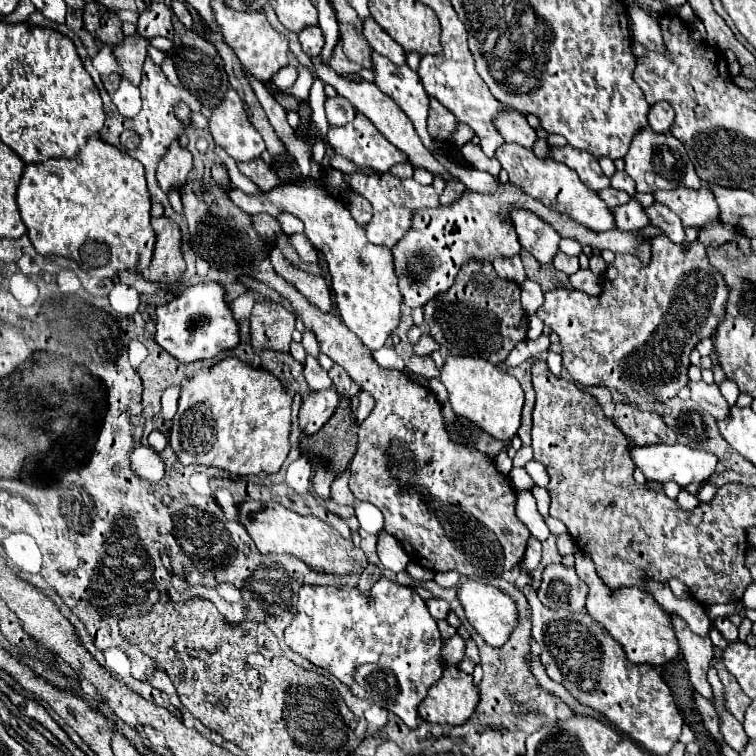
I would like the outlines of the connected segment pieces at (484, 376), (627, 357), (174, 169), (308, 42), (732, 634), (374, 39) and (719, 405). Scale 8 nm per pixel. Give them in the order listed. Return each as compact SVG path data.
M447 357L441 369L441 383L449 391L449 403L453 411L479 425L485 433L499 441L513 441L521 427L521 409L525 403L523 389L515 377L491 365L489 361L475 357Z
M659 235L649 237L649 245L649 263L643 263L637 255L629 253L615 255L615 261L603 273L601 295L587 297L581 291L553 289L545 293L545 301L535 313L551 331L559 335L563 347L563 367L575 383L581 387L603 385L607 389L615 389L627 395L633 405L665 403L689 383L689 353L701 339L713 337L719 321L723 319L727 301L723 277L719 277L707 261L705 245L699 239L675 245L667 235Z
M173 141L167 157L163 157L163 161L159 163L157 183L163 189L163 193L169 195L173 189L183 189L189 171L191 171L191 153L179 147L177 141Z
M307 27L299 33L299 41L309 57L317 57L319 49L323 47L323 33L319 33L319 27Z
M717 617L717 619L715 619L715 627L717 627L725 637L729 637L731 641L737 639L737 627L735 627L727 617Z
M371 17L363 19L363 35L369 41L373 51L391 59L395 65L405 63L405 51L399 49L399 45L395 45L395 41L391 41L391 37L387 37L387 33L383 29L379 29L379 25Z
M691 381L689 385L691 385L691 399L699 407L703 407L707 413L711 413L715 417L715 421L727 421L731 417L729 405L723 399L717 385L707 385L705 381L697 381L697 383Z

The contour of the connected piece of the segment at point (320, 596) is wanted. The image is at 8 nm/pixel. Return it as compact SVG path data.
M381 577L371 593L363 595L357 589L335 589L335 587L313 587L303 585L299 591L297 617L285 629L285 645L311 661L315 667L329 671L341 683L345 683L351 693L359 699L369 699L379 707L395 713L407 727L417 725L417 707L425 699L431 685L435 685L443 673L441 645L443 639L437 631L435 619L429 615L425 601L411 589Z

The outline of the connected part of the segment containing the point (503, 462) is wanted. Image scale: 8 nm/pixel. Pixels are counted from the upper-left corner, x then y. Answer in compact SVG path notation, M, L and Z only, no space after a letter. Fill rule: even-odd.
M507 447L501 449L501 453L495 457L495 467L497 467L499 473L509 475L509 471L511 471L511 467L513 467L513 461L507 457Z

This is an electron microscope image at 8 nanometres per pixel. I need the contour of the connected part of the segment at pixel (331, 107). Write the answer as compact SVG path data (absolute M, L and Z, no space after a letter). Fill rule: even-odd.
M341 95L331 97L325 101L325 113L329 127L343 127L355 117L355 107Z

